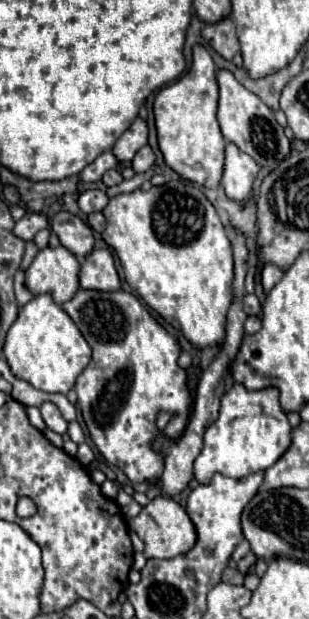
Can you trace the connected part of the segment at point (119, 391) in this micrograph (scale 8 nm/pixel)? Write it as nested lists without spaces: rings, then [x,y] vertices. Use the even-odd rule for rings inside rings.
[[[79,289],[75,297],[65,301],[61,307],[63,311],[67,311],[67,315],[73,319],[73,323],[79,327],[89,347],[93,349],[93,359],[79,375],[73,389],[77,391],[79,397],[77,403],[95,447],[101,451],[107,463],[121,467],[131,481],[139,483],[139,481],[159,479],[159,475],[163,473],[163,453],[153,449],[153,441],[161,435],[167,439],[177,439],[183,433],[183,427],[187,425],[189,409],[191,409],[187,373],[177,365],[181,353],[177,337],[165,331],[133,293],[121,289],[119,291]],[[159,411],[175,413],[175,417],[169,421],[165,431],[159,431],[155,427],[155,415]]]

